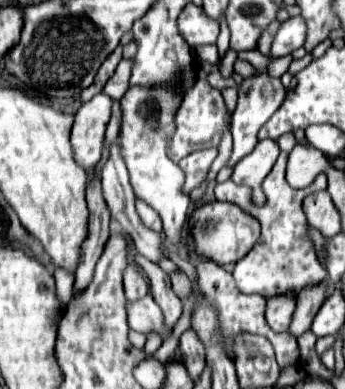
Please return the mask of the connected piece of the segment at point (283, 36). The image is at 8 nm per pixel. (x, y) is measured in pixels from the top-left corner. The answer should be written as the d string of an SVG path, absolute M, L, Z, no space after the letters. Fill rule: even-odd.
M290 17L282 23L274 43L272 43L272 57L284 57L302 47L306 41L306 21L302 17Z

